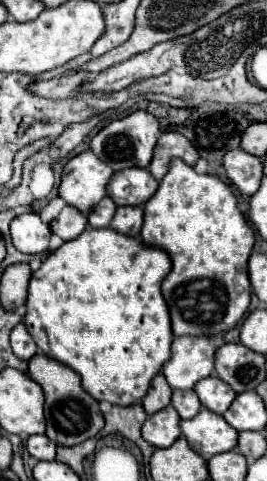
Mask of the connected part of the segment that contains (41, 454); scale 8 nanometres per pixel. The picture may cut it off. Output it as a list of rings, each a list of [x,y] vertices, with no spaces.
[[[32,435],[28,439],[28,453],[38,461],[54,461],[56,443],[50,441],[46,435]]]

